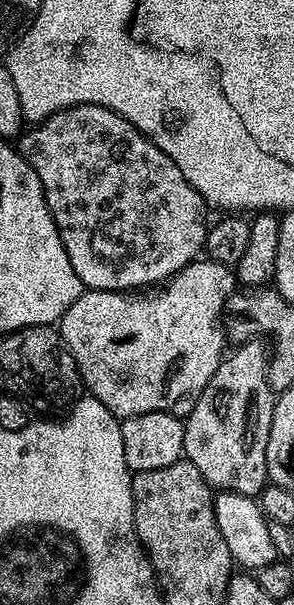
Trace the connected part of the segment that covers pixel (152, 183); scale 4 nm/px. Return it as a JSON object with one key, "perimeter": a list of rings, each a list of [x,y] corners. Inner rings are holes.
{"perimeter":[[[82,103],[76,107],[62,107],[60,111],[50,115],[42,123],[34,124],[30,130],[22,136],[22,139],[24,138],[23,147],[21,146],[23,160],[31,166],[33,173],[37,173],[37,181],[41,181],[41,189],[45,193],[49,213],[53,213],[57,233],[65,245],[65,253],[69,253],[69,262],[77,272],[77,277],[81,277],[84,288],[92,291],[121,291],[124,293],[130,292],[132,289],[147,289],[150,283],[162,284],[178,273],[182,267],[188,267],[190,263],[194,263],[196,259],[200,258],[207,241],[209,226],[207,204],[204,203],[201,193],[197,193],[197,189],[193,189],[193,185],[189,185],[189,181],[185,181],[181,169],[177,169],[177,165],[173,165],[169,156],[154,141],[146,139],[128,119],[101,105]]]}

